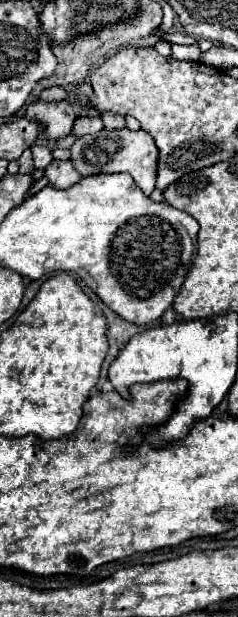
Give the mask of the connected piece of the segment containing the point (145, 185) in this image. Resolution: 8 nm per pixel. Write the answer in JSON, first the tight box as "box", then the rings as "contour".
{"box":[71,128,157,196],"contour":[[[129,128],[121,130],[101,130],[97,134],[81,136],[71,146],[71,160],[73,166],[81,176],[91,174],[113,174],[113,172],[129,172],[135,180],[135,184],[149,196],[155,190],[155,178],[157,178],[157,146],[155,140],[145,130],[131,132]]]}

